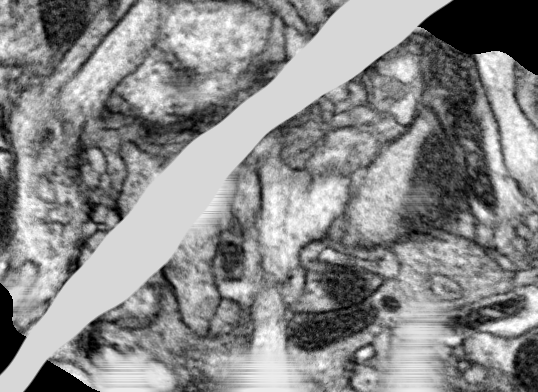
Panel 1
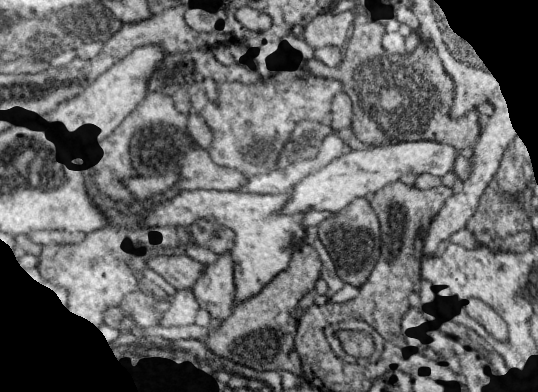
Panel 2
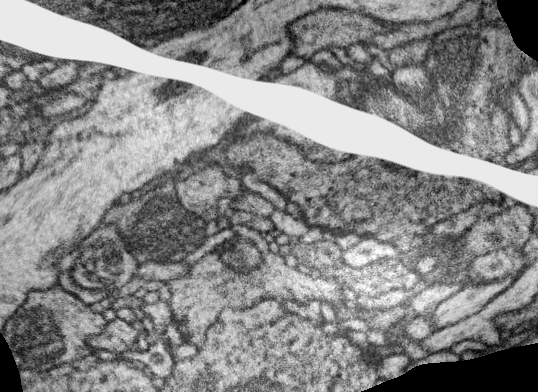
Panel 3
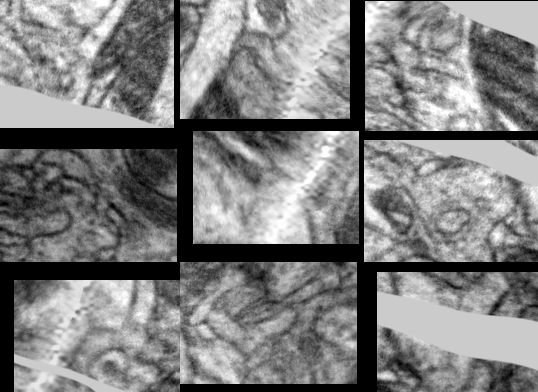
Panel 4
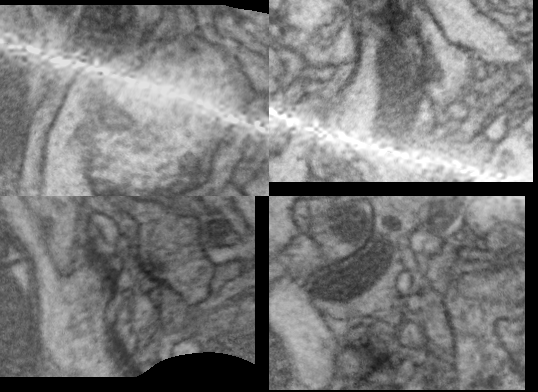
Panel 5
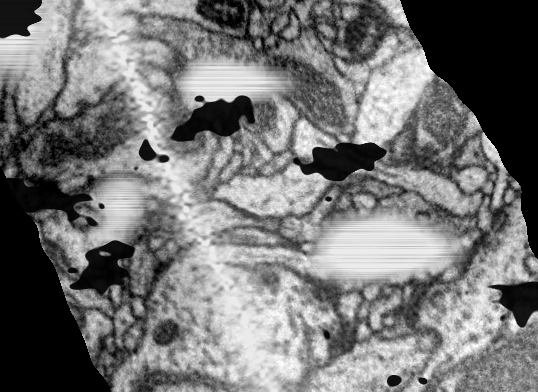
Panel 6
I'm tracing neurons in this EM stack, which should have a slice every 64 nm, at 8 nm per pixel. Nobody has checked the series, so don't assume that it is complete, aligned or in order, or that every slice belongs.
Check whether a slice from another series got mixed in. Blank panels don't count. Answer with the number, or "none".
3

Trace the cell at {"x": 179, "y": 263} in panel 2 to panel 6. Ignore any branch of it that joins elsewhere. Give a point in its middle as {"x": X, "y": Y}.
{"x": 144, "y": 264}

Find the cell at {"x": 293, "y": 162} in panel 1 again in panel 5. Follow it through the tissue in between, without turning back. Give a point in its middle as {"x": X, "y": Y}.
{"x": 253, "y": 157}

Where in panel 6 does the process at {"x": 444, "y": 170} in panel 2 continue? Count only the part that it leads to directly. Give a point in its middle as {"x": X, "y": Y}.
{"x": 386, "y": 110}

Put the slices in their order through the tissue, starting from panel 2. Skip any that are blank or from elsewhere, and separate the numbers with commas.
2, 4, 1, 5, 6

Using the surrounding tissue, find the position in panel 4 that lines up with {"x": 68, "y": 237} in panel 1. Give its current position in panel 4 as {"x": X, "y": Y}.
{"x": 419, "y": 82}

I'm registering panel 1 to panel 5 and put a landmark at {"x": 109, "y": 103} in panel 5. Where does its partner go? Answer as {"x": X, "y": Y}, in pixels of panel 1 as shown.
{"x": 163, "y": 38}

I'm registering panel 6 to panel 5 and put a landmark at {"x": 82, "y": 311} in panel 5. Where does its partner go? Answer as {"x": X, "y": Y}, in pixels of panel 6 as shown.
{"x": 456, "y": 305}

